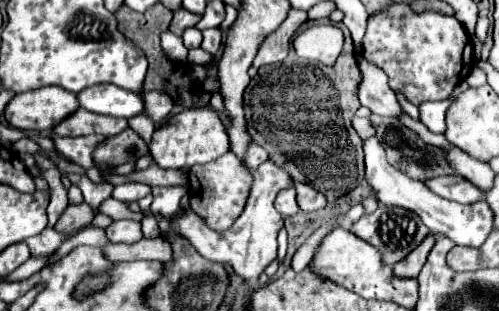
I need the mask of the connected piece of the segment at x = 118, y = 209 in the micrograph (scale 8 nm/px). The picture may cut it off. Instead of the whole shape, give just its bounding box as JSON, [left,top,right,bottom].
[98,197,144,222]

